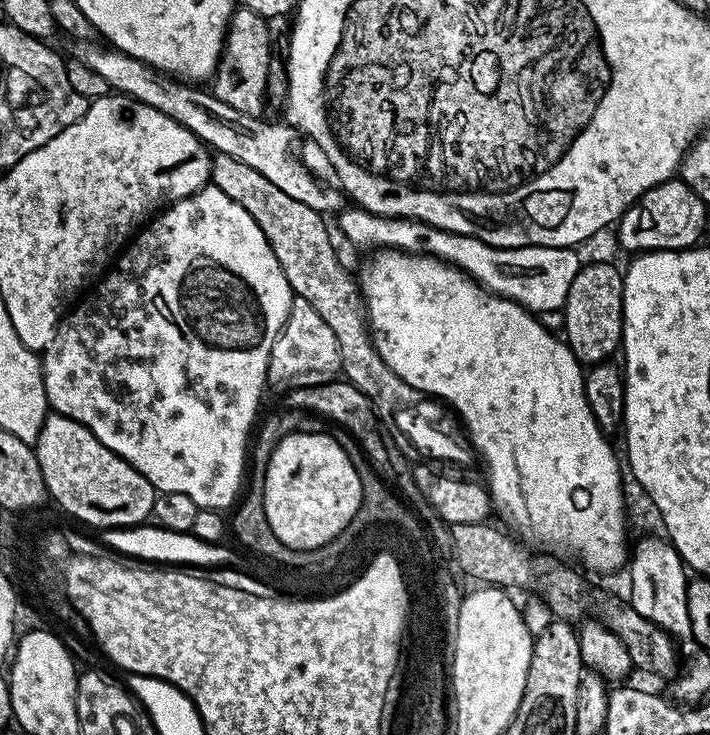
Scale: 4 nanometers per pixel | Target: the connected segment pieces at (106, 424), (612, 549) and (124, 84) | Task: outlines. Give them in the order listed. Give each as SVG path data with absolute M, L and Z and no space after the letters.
M215 186L199 188L194 194L168 205L158 218L149 220L116 257L99 283L56 327L54 338L50 338L42 353L48 407L52 412L74 418L74 422L86 426L102 446L118 454L134 466L138 474L146 477L156 487L157 493L187 494L200 509L231 509L241 495L244 459L247 461L250 456L250 437L257 423L256 411L260 408L260 395L266 392L268 383L270 350L288 320L293 295L292 287L286 282L286 274L282 274L282 266L278 266L278 258L274 258L274 250L270 250L270 242L266 242L266 234L258 230L258 222L254 222L254 218L250 218L234 198L226 198L222 190Z
M381 248L373 251L372 256L364 264L364 269L358 272L360 294L364 298L364 309L368 312L368 327L372 340L376 344L378 354L382 354L382 362L402 378L412 388L416 388L428 398L439 398L455 415L464 419L468 427L471 447L484 455L484 464L488 467L486 487L492 498L495 515L508 519L507 527L521 541L529 545L553 544L562 551L572 551L582 563L596 572L616 572L627 565L630 560L630 540L628 544L628 520L624 517L626 499L623 492L623 478L620 473L621 461L616 460L616 452L612 449L609 437L598 426L594 414L590 410L590 402L586 400L584 389L585 369L580 359L572 353L572 349L559 335L555 336L544 324L539 324L537 317L518 302L497 296L477 284L468 273L463 272L454 264L439 260L437 256L400 252L397 248Z
M84 42L74 52L75 59L86 62L90 70L102 74L106 78L109 89L113 93L131 96L133 100L140 100L146 106L154 106L154 110L162 110L174 122L186 126L203 144L207 144L213 153L230 154L230 158L238 158L238 162L246 162L246 166L254 166L258 174L270 178L278 190L290 194L290 198L310 206L310 210L321 214L339 213L345 207L346 197L339 187L331 183L323 184L318 177L300 161L296 153L297 129L287 122L271 124L268 120L260 120L259 115L242 114L242 110L234 110L234 106L226 106L211 91L193 86L188 82L181 82L163 72L151 68L138 58L127 56L117 48L103 46L99 48L96 42Z

